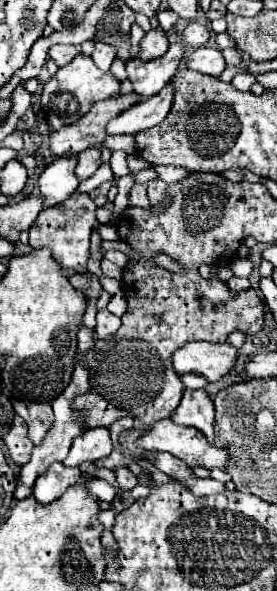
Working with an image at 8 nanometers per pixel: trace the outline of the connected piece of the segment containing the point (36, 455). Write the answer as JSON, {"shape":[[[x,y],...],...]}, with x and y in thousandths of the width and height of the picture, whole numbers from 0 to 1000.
{"shape":[[[300,550],[300,553],[285,557],[285,601],[278,601],[278,607],[271,607],[264,641],[256,641],[249,655],[242,655],[242,658],[213,668],[213,675],[199,675],[199,679],[191,679],[199,712],[184,716],[177,733],[162,733],[162,746],[148,746],[148,750],[119,760],[112,780],[69,794],[61,817],[90,817],[90,824],[119,824],[126,810],[134,810],[148,800],[162,800],[162,794],[170,794],[191,780],[227,780],[227,777],[242,773],[242,766],[249,766],[249,760],[256,760],[264,743],[307,729],[307,723],[300,723],[300,719],[285,719],[285,712],[278,712],[292,702],[285,702],[285,699],[271,699],[271,695],[256,692],[256,679],[264,679],[278,668],[292,668],[292,665],[321,665],[321,662],[329,662],[329,651],[321,651],[321,631],[314,631],[314,624],[307,624],[307,621],[292,621],[285,604],[292,604],[292,601],[307,601],[307,597],[314,597],[314,591],[329,591],[329,587],[336,587],[336,580],[343,580],[343,560],[329,560],[329,557],[314,557],[314,553]]]}

